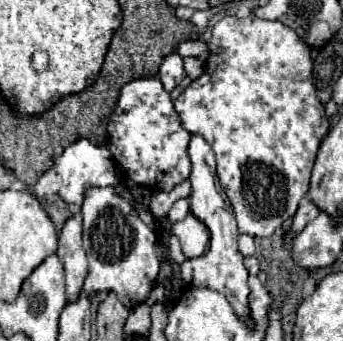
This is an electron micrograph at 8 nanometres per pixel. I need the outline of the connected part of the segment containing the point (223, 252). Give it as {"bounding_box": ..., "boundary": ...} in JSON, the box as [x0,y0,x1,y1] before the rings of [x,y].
{"bounding_box":[182,135,248,321],"boundary":[[[192,135],[190,145],[188,145],[188,157],[192,161],[192,171],[188,181],[192,183],[192,195],[190,199],[190,211],[194,217],[198,217],[210,231],[210,245],[204,251],[204,255],[200,255],[198,259],[188,259],[182,263],[182,279],[190,285],[198,285],[198,287],[208,287],[214,291],[220,291],[228,303],[232,305],[232,309],[248,321],[248,271],[242,263],[242,253],[238,251],[238,229],[236,229],[236,219],[234,219],[234,211],[232,205],[228,201],[228,197],[224,195],[222,187],[216,183],[216,165],[214,165],[214,153],[210,149],[210,145],[198,137]]]}

